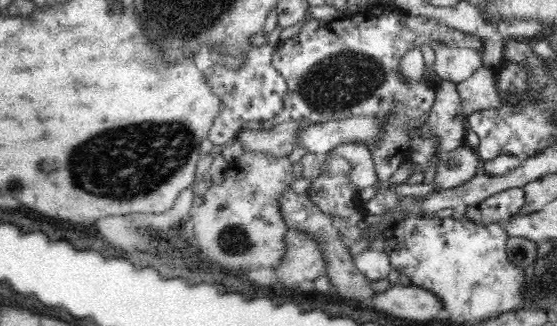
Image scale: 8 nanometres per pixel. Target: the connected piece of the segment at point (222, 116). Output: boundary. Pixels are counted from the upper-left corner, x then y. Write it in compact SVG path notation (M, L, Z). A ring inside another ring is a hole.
M267 43L261 47L252 45L243 53L243 62L239 62L239 66L231 68L213 62L212 66L203 70L211 94L221 99L219 114L215 115L215 120L209 124L209 132L206 132L213 145L229 145L246 122L271 120L283 110L287 83L271 65L273 50Z

